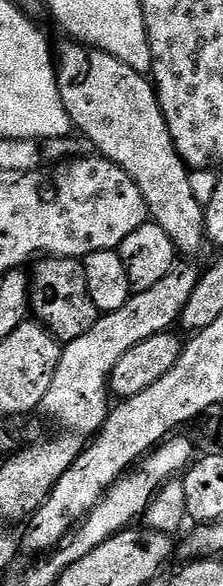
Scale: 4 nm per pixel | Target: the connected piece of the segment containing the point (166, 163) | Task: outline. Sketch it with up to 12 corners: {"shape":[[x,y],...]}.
{"shape":[[80,42],[56,53],[70,125],[133,176],[193,258],[205,209],[157,90]]}

